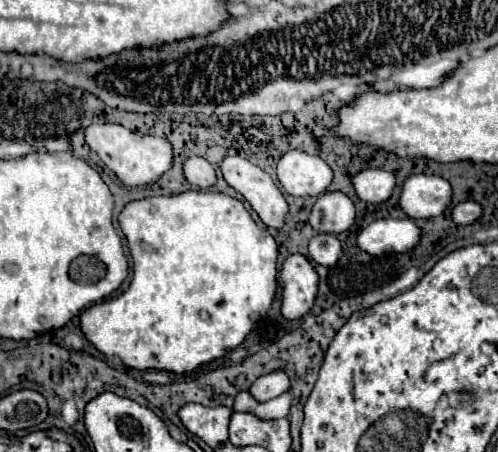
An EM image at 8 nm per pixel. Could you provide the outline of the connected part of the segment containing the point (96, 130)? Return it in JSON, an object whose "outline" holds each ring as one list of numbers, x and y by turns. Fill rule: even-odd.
{"outline":[[91,124,85,128,85,142,103,160,103,164,113,170,115,176,127,186,153,184,165,170,171,168,173,150,167,140,133,132,121,124]]}

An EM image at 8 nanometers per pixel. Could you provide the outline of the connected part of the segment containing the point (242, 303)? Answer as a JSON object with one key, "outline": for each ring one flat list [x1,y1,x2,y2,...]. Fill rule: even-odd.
{"outline":[[197,190,151,196,129,202,119,214,119,226,133,258,131,284,117,298,93,304,79,316,85,338,101,354,119,356,125,366,137,370,157,368,183,374,239,346,257,318,267,314,277,288,277,244,255,224,241,200]]}

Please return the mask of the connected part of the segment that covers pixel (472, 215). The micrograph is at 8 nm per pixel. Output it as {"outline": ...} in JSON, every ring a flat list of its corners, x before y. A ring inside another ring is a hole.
{"outline":[[465,200,465,202,459,202,453,212,451,212,451,218,455,224,471,224,475,222,477,218,481,216,481,206,473,200]]}

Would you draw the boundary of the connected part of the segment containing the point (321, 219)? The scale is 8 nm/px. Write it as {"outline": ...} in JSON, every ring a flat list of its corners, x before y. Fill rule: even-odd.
{"outline":[[323,192,311,208,309,224,317,232,339,234,355,220,355,206,343,192]]}

